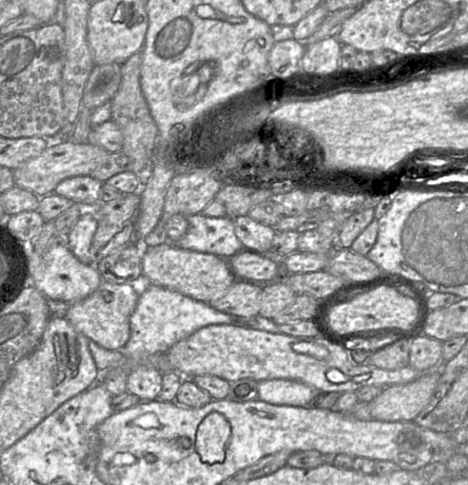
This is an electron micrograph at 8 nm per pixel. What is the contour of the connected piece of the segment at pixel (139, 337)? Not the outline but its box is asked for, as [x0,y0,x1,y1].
[122,279,279,364]

